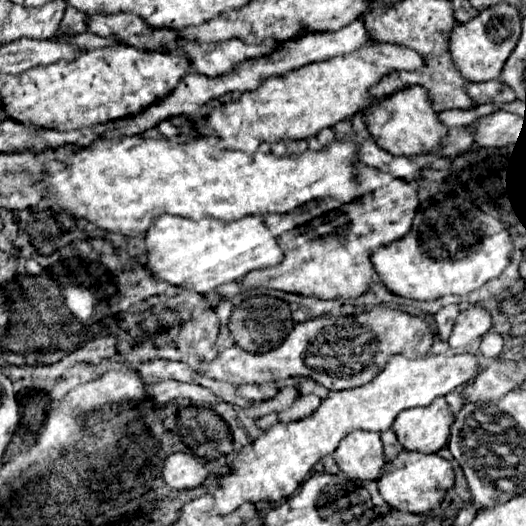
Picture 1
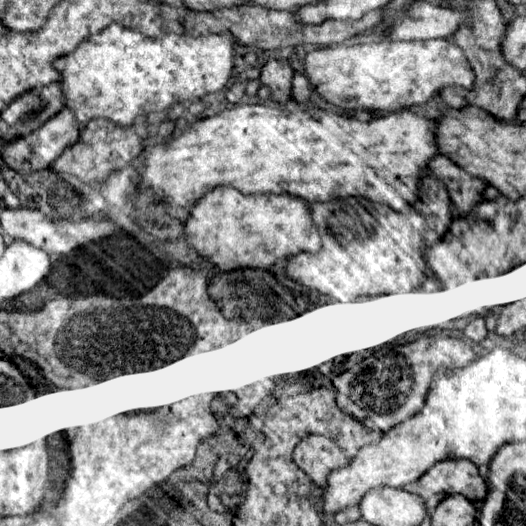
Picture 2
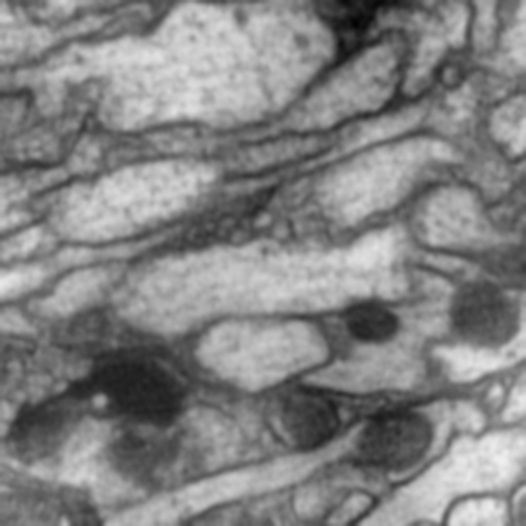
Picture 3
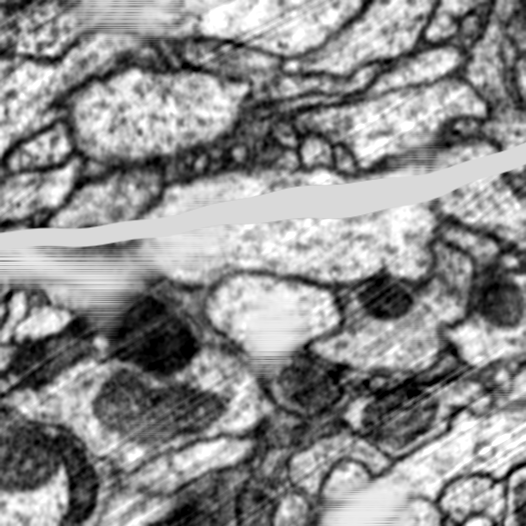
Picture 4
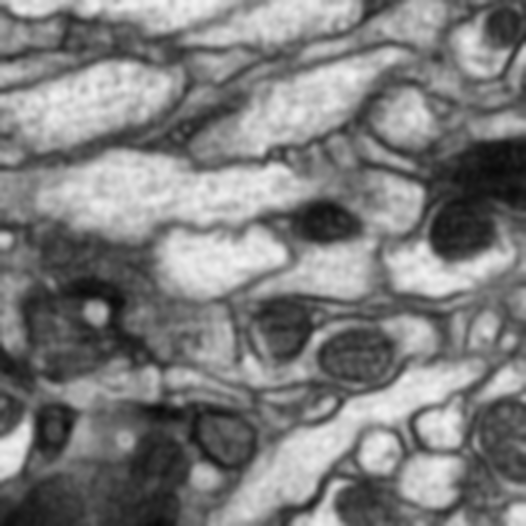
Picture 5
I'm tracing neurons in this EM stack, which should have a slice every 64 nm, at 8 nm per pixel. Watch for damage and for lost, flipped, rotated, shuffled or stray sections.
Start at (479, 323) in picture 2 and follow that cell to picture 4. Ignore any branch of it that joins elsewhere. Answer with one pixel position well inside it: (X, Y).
(503, 379)

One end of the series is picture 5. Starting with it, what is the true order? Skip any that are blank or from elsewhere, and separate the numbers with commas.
5, 1, 3, 4, 2

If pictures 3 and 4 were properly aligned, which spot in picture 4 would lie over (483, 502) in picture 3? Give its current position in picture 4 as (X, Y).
(478, 482)

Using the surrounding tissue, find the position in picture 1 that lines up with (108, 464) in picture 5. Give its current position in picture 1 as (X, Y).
(86, 453)

